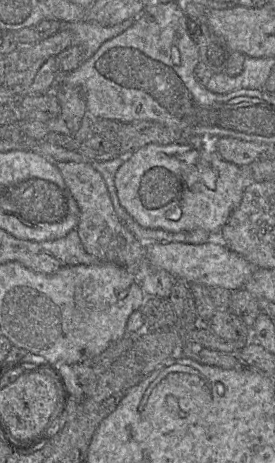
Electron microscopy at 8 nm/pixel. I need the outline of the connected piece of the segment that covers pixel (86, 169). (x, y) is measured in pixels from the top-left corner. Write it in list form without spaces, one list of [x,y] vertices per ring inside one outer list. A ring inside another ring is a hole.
[[[55,162],[65,184],[76,200],[80,217],[77,231],[87,253],[100,262],[124,267],[134,277],[147,297],[169,298],[176,278],[166,270],[151,264],[146,245],[140,242],[116,214],[105,181],[90,162]]]

